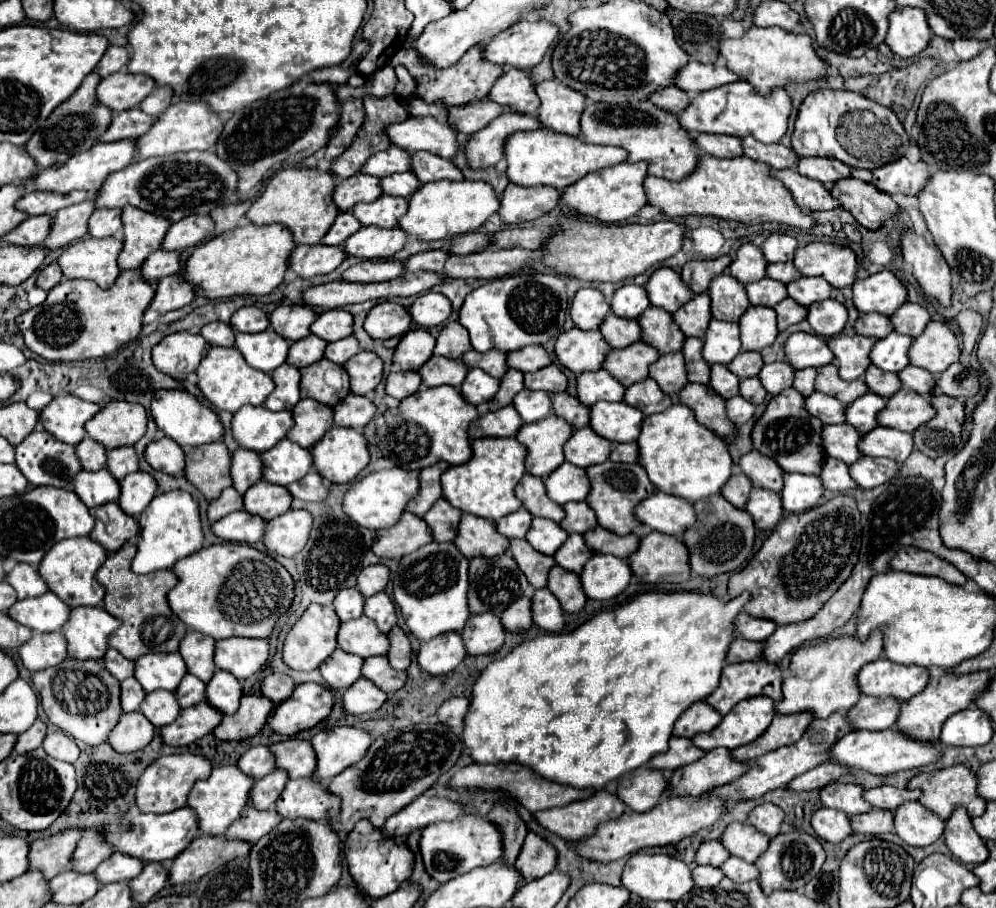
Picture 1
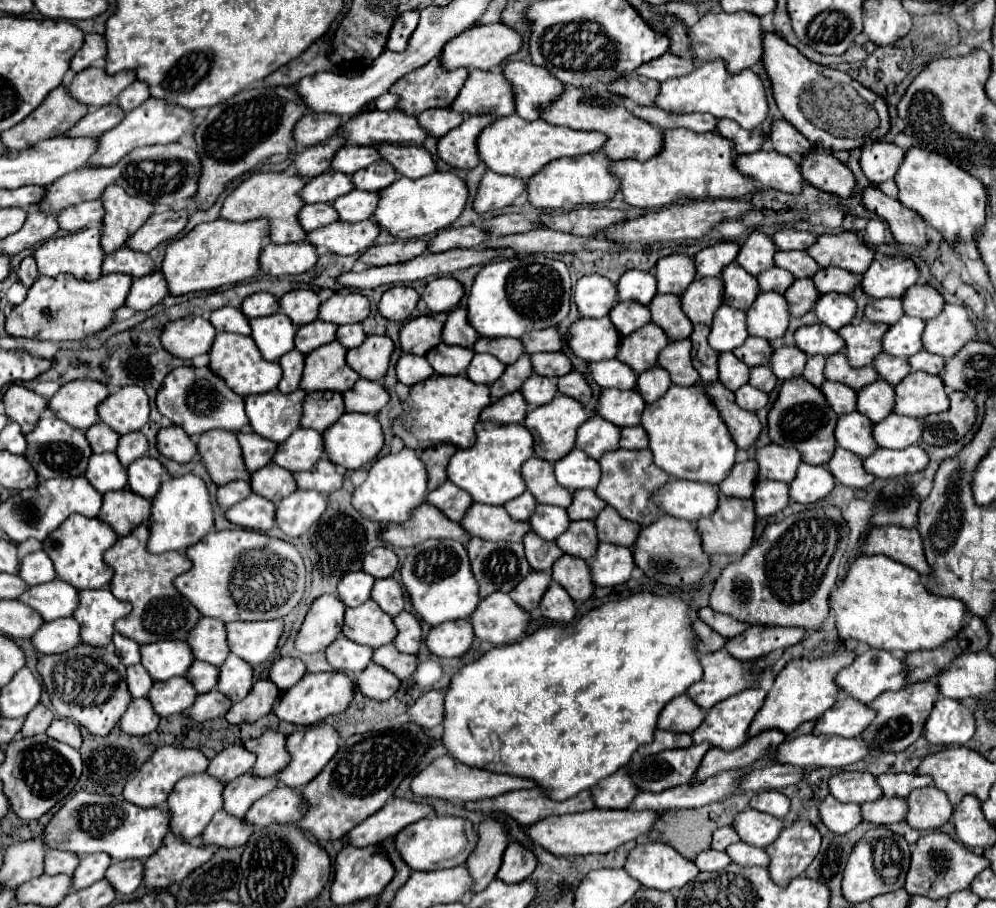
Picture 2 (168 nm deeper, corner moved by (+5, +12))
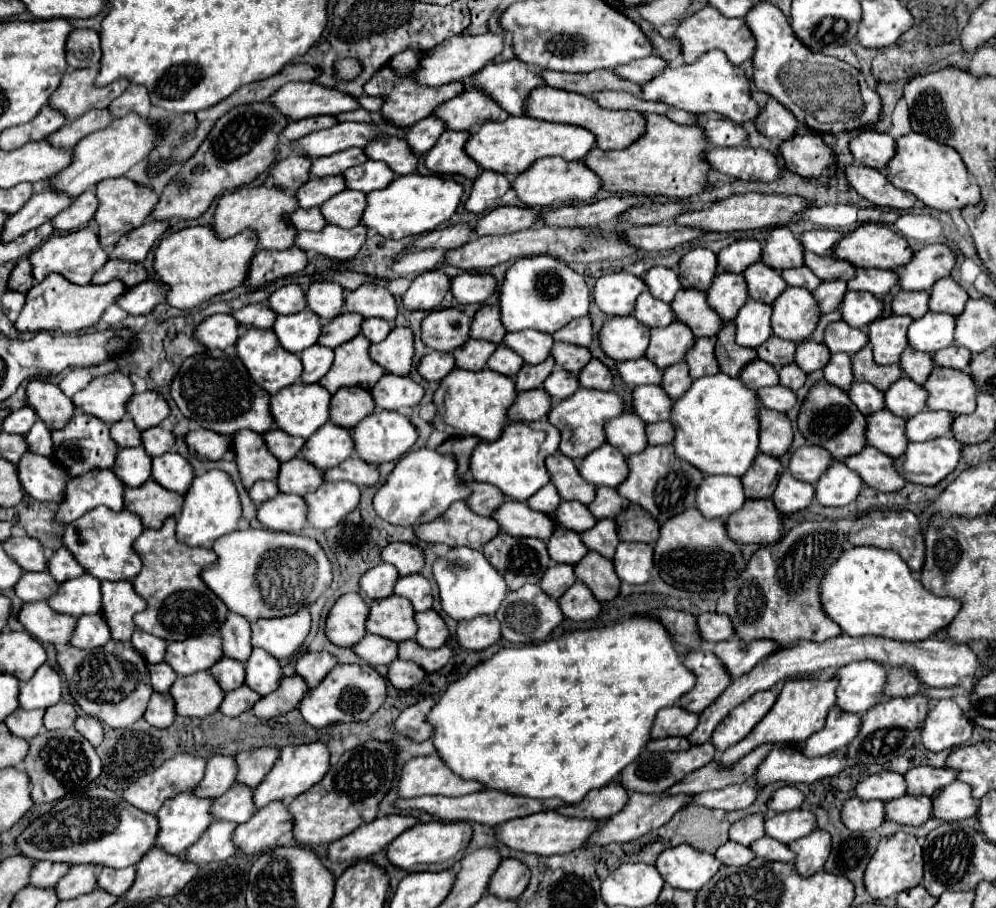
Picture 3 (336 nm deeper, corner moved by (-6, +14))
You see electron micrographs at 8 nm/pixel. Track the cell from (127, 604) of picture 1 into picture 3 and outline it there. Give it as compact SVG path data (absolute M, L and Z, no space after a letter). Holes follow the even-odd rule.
M168 517L160 529L144 529L142 535L134 541L134 551L142 559L140 573L132 579L134 591L146 599L146 609L136 613L134 623L138 629L162 637L166 641L198 637L198 635L216 635L224 617L224 603L208 591L208 587L200 579L200 571L216 561L216 553L212 549L188 547L176 541L176 519Z

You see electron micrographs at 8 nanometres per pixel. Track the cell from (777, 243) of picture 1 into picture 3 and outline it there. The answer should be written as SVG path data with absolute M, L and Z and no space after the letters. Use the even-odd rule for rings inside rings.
M812 229L800 235L800 243L804 245L804 249L816 255L832 255L840 239L842 239L842 233L828 231L828 229Z

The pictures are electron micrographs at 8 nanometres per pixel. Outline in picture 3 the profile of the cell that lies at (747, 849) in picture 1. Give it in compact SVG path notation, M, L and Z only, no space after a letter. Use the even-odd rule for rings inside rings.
M804 809L768 815L766 823L764 823L766 835L770 835L772 839L776 839L784 845L808 835L814 827L816 827L814 815L810 811L804 811Z

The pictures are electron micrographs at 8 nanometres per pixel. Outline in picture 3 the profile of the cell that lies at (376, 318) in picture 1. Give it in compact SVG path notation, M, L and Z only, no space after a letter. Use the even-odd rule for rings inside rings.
M426 271L418 275L402 295L406 311L432 311L450 291L450 279L442 271Z

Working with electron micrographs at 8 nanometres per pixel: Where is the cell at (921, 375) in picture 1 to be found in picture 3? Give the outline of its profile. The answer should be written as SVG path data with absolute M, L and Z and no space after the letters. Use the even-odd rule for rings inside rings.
M950 345L948 349L940 349L932 355L934 363L940 367L950 367L950 369L958 369L958 371L966 371L968 369L968 361L970 361L972 353L964 347L958 345Z

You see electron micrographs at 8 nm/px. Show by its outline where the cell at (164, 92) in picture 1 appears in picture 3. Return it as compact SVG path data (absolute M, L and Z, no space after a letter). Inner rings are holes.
M130 85L110 105L110 113L114 117L126 117L130 111L136 111L142 117L148 117L150 109L152 109L152 105L150 105L150 97L148 97L148 91L144 89L144 85Z

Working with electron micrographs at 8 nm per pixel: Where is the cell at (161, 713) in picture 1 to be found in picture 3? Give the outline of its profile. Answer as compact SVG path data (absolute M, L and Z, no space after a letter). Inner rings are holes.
M208 671L178 677L170 687L170 695L176 703L176 713L182 717L206 717L216 713L224 699L224 691Z

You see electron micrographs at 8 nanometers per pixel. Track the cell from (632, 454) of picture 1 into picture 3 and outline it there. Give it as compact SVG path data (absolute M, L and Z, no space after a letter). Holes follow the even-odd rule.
M660 421L660 423L646 425L646 439L648 439L648 445L666 445L666 443L670 443L672 441L670 421Z

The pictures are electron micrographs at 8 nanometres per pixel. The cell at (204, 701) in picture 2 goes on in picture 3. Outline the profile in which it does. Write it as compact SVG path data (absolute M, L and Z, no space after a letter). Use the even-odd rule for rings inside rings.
M242 685L242 687L226 693L226 697L220 705L220 713L228 715L228 717L238 717L240 713L248 711L258 699L260 699L260 695L256 691Z

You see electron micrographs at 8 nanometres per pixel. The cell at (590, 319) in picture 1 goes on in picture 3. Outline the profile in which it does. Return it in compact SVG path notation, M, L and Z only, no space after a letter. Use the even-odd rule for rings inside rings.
M608 273L596 279L594 301L606 315L630 315L636 297L646 291L642 277L630 273Z

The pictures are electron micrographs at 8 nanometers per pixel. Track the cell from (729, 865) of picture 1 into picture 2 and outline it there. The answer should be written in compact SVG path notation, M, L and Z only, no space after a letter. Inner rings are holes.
M743 841L729 845L727 855L733 859L733 863L737 863L741 867L755 867L755 865L767 867L769 865L769 855L763 849L753 847L749 843L743 843Z

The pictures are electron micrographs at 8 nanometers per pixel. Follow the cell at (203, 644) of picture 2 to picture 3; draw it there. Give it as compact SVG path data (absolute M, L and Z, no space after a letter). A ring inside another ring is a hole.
M228 613L226 621L220 627L220 637L222 637L222 651L224 657L236 659L236 661L246 661L248 653L252 651L250 645L250 621L236 615ZM240 655L240 657L236 657Z

